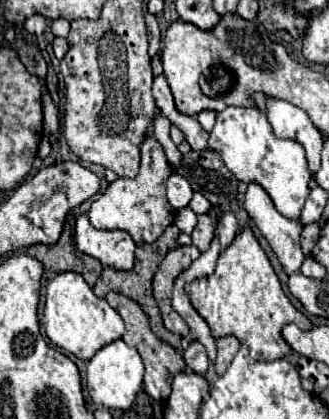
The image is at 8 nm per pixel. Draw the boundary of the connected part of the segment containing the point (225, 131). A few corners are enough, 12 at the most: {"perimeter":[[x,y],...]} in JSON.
{"perimeter":[[254,107],[218,113],[208,147],[238,191],[258,183],[298,219],[310,193],[304,147]]}

